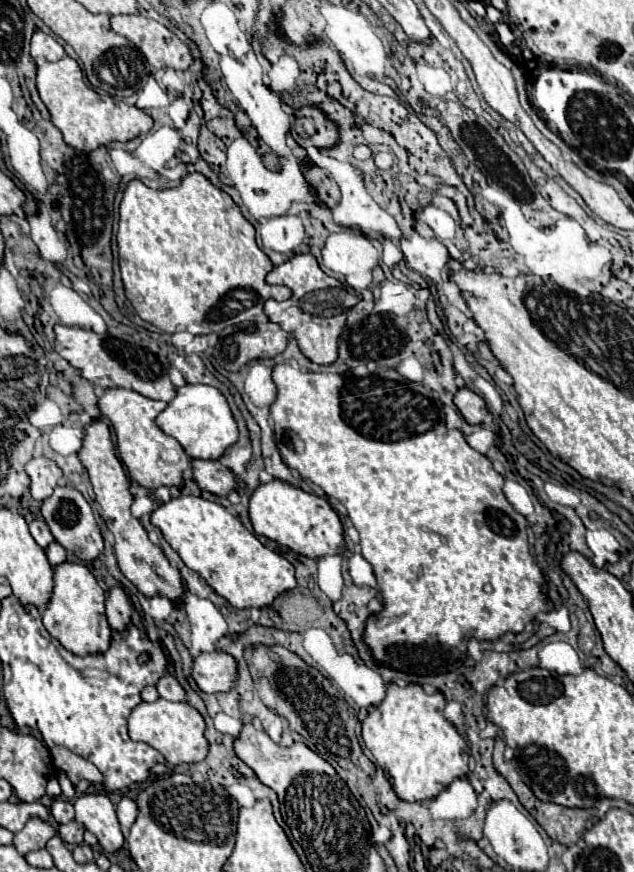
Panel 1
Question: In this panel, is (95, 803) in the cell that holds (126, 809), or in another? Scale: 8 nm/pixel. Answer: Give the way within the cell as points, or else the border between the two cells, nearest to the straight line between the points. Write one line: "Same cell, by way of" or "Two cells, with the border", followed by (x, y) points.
Two cells, with the border (115, 803), (118, 821), (120, 827), (122, 828), (122, 831), (125, 833)

